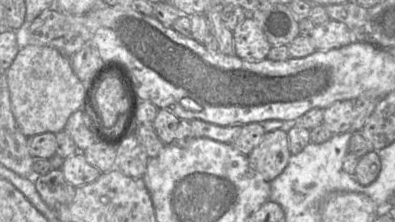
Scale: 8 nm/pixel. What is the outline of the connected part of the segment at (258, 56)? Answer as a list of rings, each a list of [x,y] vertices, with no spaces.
[[[250,16],[235,28],[233,41],[234,55],[247,61],[267,59],[272,47],[258,23]]]

